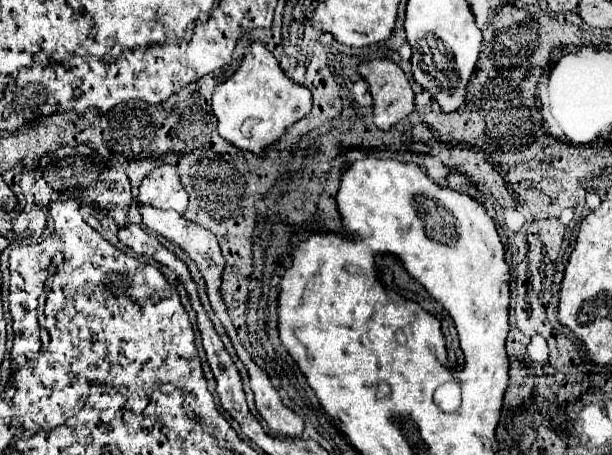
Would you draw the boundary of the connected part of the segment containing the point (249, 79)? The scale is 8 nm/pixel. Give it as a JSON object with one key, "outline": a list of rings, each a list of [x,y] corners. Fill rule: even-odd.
{"outline":[[[253,42],[245,52],[245,60],[239,70],[215,88],[211,108],[219,122],[217,130],[227,142],[257,156],[265,156],[271,144],[279,142],[295,122],[311,112],[311,104],[311,92],[305,86],[289,80],[279,68],[275,56],[261,42]],[[247,120],[257,120],[257,124],[251,128],[251,138],[241,130]]]}

